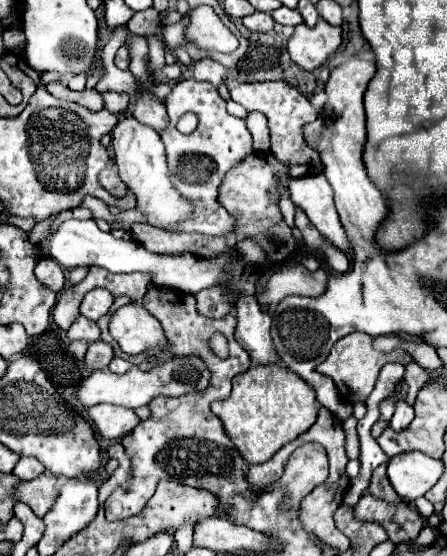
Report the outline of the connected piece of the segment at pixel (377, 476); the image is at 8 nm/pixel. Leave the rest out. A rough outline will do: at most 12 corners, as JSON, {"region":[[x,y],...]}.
{"region":[[386,464],[372,472],[368,494],[400,502],[386,478]]}

